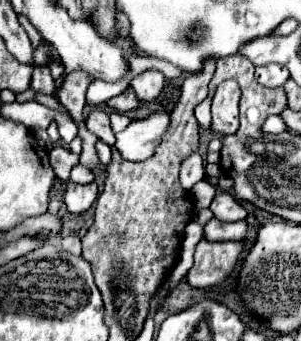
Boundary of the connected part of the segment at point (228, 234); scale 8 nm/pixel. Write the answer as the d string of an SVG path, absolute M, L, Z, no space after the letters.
M211 219L205 229L203 237L207 241L241 241L247 235L247 221L235 221L235 223L225 223L219 219Z

